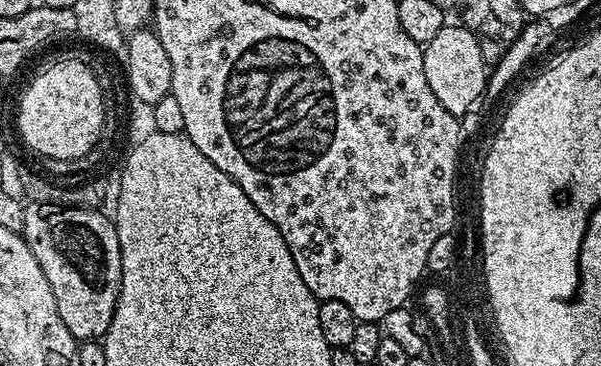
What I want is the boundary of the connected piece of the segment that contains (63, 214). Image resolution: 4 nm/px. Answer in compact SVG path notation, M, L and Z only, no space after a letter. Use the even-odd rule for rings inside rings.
M38 203L25 208L23 238L29 251L37 255L37 263L41 263L45 279L49 279L49 287L53 287L53 299L57 299L61 320L78 342L106 335L121 287L121 247L115 222L101 214L94 209L61 209L57 205Z

